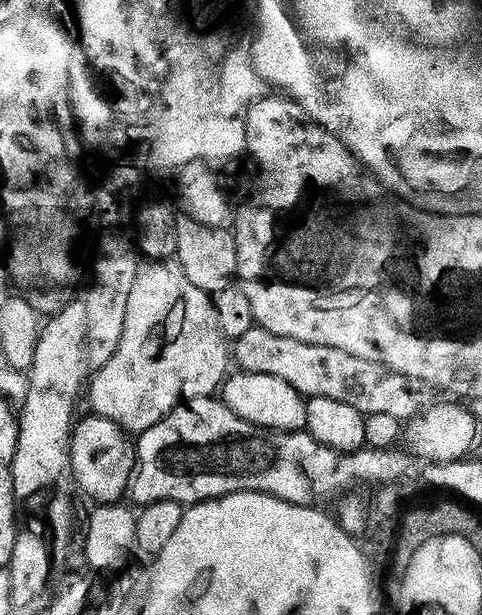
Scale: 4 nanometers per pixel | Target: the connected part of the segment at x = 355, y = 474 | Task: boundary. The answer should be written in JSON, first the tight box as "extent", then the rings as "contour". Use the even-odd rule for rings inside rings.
{"extent":[128,395,411,507],"contour":[[[194,395],[191,397],[191,401],[189,399],[183,400],[172,411],[168,411],[168,415],[164,415],[156,423],[152,423],[152,427],[148,427],[143,433],[137,434],[136,444],[134,445],[134,472],[130,474],[130,484],[128,486],[128,497],[135,501],[135,506],[151,505],[157,501],[175,501],[184,507],[189,507],[198,504],[200,501],[211,501],[214,497],[223,497],[229,493],[267,493],[293,505],[313,506],[315,503],[322,503],[318,501],[326,501],[329,497],[334,496],[334,498],[337,498],[345,491],[353,490],[350,489],[353,485],[370,485],[369,487],[374,487],[390,482],[398,483],[401,482],[401,477],[406,477],[410,473],[411,456],[404,451],[400,453],[398,451],[399,448],[372,449],[363,447],[354,453],[337,453],[335,449],[324,447],[319,441],[312,439],[310,434],[305,431],[275,431],[273,429],[261,429],[258,425],[248,423],[222,404],[217,396],[199,397]]]}

